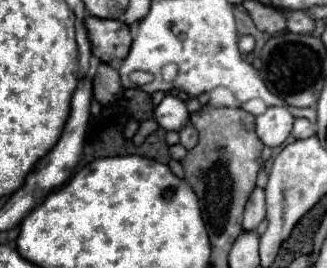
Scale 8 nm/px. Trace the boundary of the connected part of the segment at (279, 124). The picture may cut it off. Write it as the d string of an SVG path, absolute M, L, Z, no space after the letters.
M270 106L256 118L256 134L266 146L276 148L290 136L292 124L294 116L286 106Z

